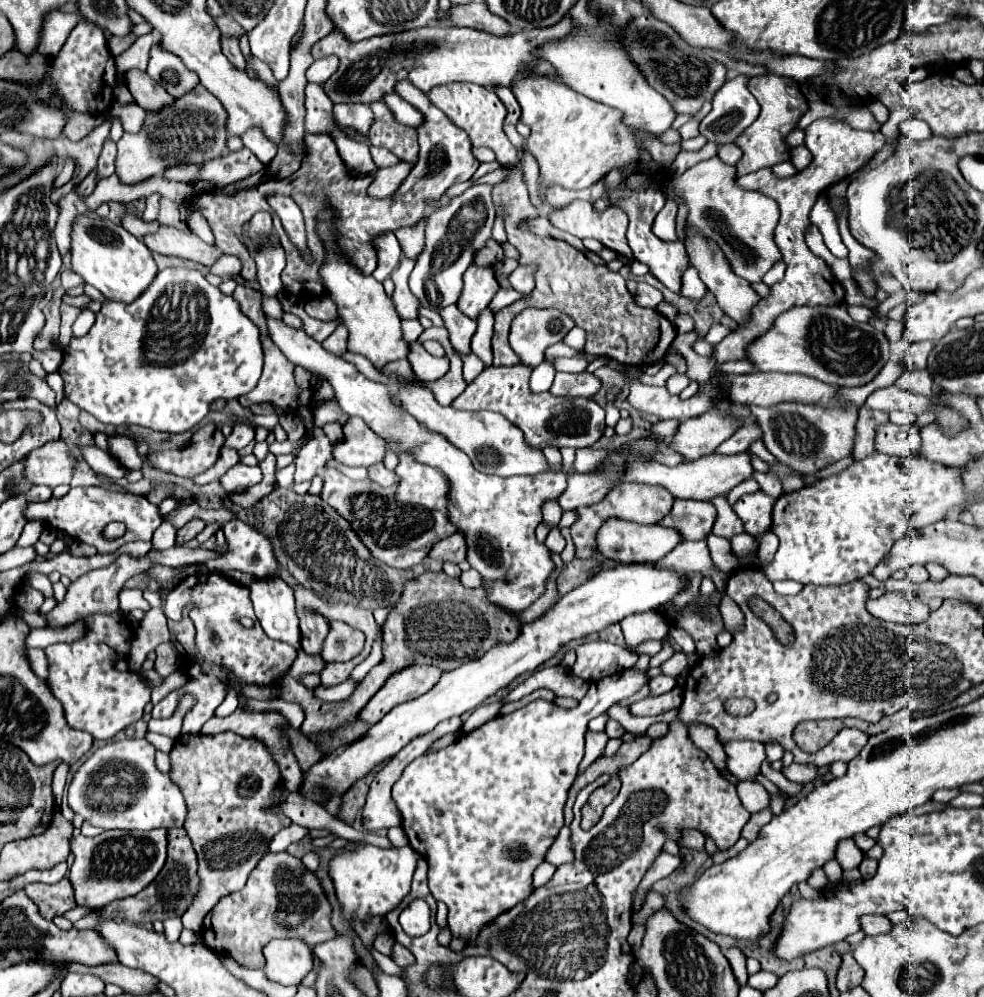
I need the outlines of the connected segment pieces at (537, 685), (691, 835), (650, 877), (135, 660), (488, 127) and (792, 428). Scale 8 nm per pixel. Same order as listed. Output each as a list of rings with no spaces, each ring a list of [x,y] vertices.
[[[562,665],[546,667],[546,669],[536,671],[534,675],[530,675],[516,689],[512,689],[510,695],[504,699],[504,703],[518,701],[518,699],[530,695],[536,689],[550,689],[560,697],[574,697],[576,701],[580,701],[588,691],[588,683],[582,681],[580,677],[576,677],[570,669],[566,669]]]
[[[686,831],[684,839],[682,839],[682,847],[694,849],[694,851],[704,851],[704,837],[698,831]]]
[[[662,851],[662,853],[656,857],[656,861],[652,863],[652,867],[648,869],[646,879],[640,883],[640,887],[638,887],[636,895],[634,895],[634,911],[638,911],[638,909],[642,907],[644,895],[646,895],[646,891],[650,891],[652,883],[656,883],[656,881],[662,879],[662,877],[668,877],[668,875],[674,873],[680,865],[682,865],[682,859],[680,859],[680,857],[674,857],[674,855],[668,855],[668,853]]]
[[[144,591],[144,597],[152,605],[152,609],[144,615],[140,627],[134,631],[134,639],[128,655],[130,671],[140,671],[146,655],[154,651],[160,643],[164,643],[164,639],[170,639],[166,617],[160,609],[160,595],[152,591]]]
[[[444,83],[444,85],[436,85],[430,93],[428,93],[430,101],[442,109],[448,119],[464,129],[472,141],[474,147],[488,147],[496,153],[496,161],[502,165],[502,167],[510,167],[512,163],[518,161],[518,151],[516,147],[508,141],[506,133],[502,131],[502,123],[506,119],[506,107],[504,103],[500,101],[500,97],[492,91],[492,89],[486,89],[486,87],[478,87],[476,83]]]
[[[890,359],[880,375],[864,387],[840,389],[844,401],[850,403],[848,409],[822,409],[816,405],[796,405],[796,403],[778,403],[774,407],[750,407],[752,417],[764,431],[764,445],[768,451],[784,465],[798,473],[818,473],[820,469],[836,463],[838,459],[850,457],[856,437],[856,421],[858,421],[858,407],[864,403],[866,395],[874,393],[880,387],[892,385],[904,371],[902,359]]]

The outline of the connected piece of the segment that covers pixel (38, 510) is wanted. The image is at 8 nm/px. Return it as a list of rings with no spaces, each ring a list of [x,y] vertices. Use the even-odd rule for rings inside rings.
[[[76,487],[70,489],[62,499],[48,499],[44,503],[32,503],[28,509],[28,519],[40,519],[44,525],[66,531],[76,541],[94,545],[98,553],[114,553],[128,541],[150,541],[152,533],[160,527],[162,515],[158,505],[150,503],[142,495],[134,493],[120,493],[120,491],[110,491],[104,487]],[[112,521],[122,521],[126,525],[126,535],[116,539],[116,541],[106,541],[102,537],[102,529],[112,523]]]

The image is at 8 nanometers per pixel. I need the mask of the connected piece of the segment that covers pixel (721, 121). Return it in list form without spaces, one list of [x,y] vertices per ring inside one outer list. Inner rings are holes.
[[[748,75],[724,83],[712,101],[712,111],[700,121],[700,133],[714,143],[726,145],[756,121],[760,105],[748,91]]]

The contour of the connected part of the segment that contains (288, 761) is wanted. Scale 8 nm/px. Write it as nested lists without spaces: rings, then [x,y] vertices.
[[[236,709],[232,715],[224,717],[224,719],[210,719],[204,723],[202,727],[202,733],[204,735],[216,735],[216,733],[222,733],[222,731],[234,731],[238,735],[244,735],[244,737],[258,737],[262,743],[266,743],[270,749],[272,749],[272,755],[276,759],[276,763],[280,763],[280,769],[284,773],[284,786],[289,792],[295,792],[300,789],[302,783],[302,772],[298,763],[296,763],[296,757],[292,755],[286,739],[282,737],[282,727],[286,727],[288,721],[284,717],[280,717],[278,713],[270,713],[270,711],[262,711],[262,713],[244,713],[242,709]]]

